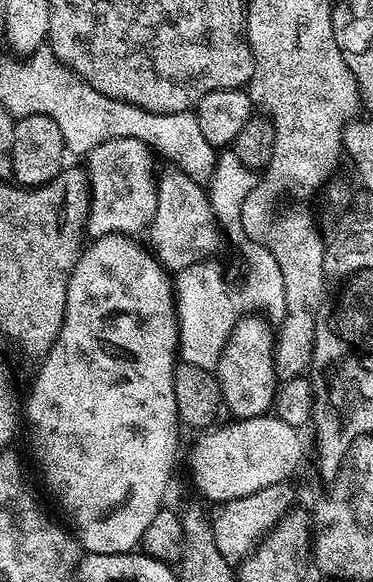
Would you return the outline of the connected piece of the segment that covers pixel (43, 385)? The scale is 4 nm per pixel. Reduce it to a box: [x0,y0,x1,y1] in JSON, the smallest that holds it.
[24,233,180,553]

